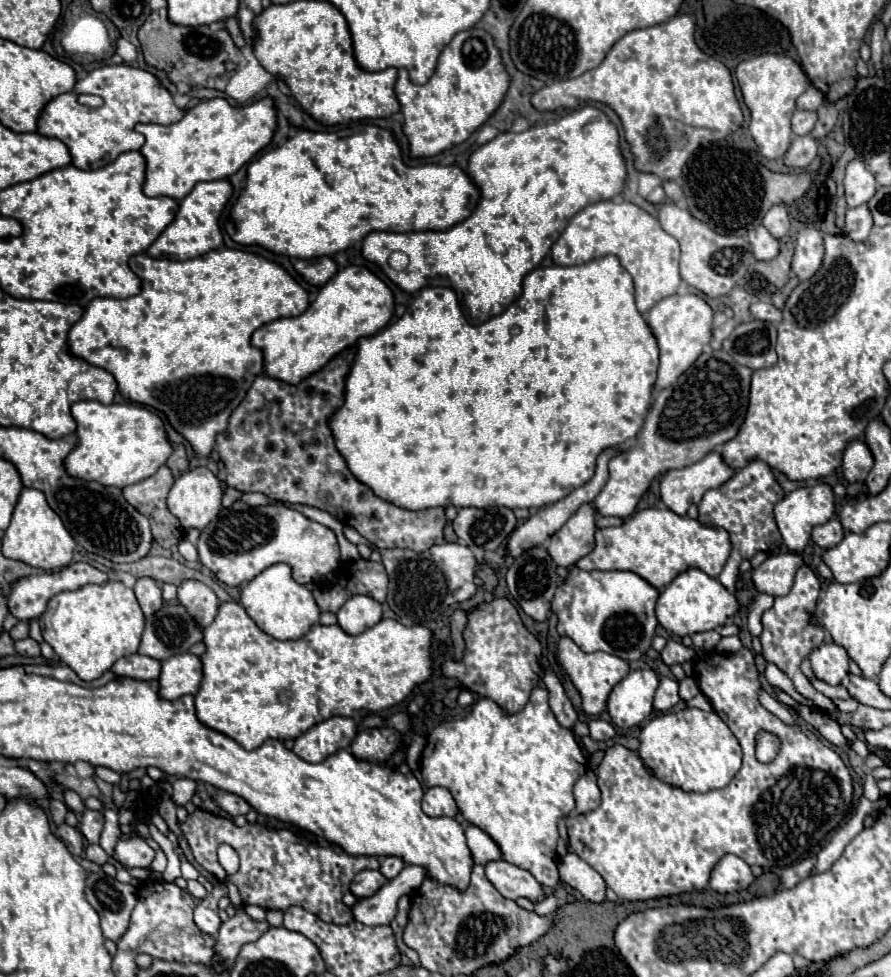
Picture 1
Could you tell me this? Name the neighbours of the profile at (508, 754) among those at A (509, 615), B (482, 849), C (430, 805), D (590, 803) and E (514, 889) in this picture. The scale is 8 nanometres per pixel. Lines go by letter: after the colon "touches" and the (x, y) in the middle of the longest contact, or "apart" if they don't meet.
A: touches (504, 707)
B: touches (489, 837)
C: touches (449, 793)
D: touches (573, 788)
E: touches (528, 870)

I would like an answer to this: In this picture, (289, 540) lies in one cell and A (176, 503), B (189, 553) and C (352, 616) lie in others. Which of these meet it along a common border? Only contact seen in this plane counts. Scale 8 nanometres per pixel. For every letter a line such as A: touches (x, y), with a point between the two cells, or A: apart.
A: touches (212, 519)
B: touches (197, 554)
C: apart

